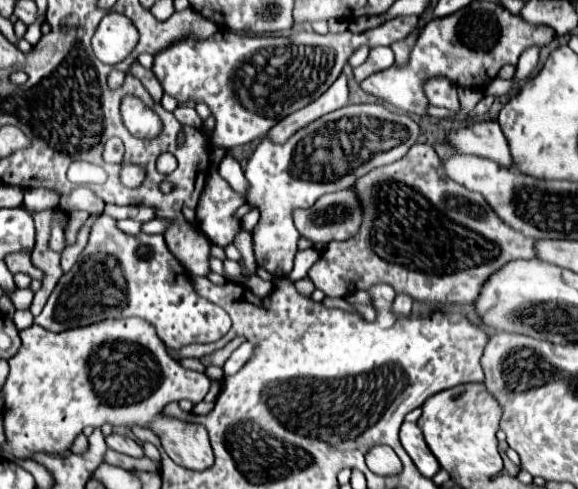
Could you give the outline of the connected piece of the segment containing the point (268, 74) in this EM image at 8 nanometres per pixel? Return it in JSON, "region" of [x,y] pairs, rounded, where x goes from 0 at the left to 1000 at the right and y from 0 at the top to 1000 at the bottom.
{"region":[[[685,33],[671,41],[668,49],[623,70],[599,61],[592,70],[564,70],[564,74],[547,65],[516,65],[502,74],[419,74],[408,65],[381,61],[370,74],[353,82],[343,82],[343,78],[304,82],[301,90],[294,90],[291,98],[277,102],[266,115],[263,147],[277,164],[284,188],[308,200],[308,209],[322,209],[329,200],[339,209],[346,204],[356,209],[367,233],[374,237],[374,266],[367,274],[367,294],[377,303],[398,307],[405,299],[429,294],[443,282],[457,282],[464,266],[474,258],[474,249],[495,241],[498,233],[533,217],[550,196],[557,196],[585,160],[606,110],[619,94],[626,90],[637,90],[640,98],[675,94],[678,86],[702,78],[720,49],[723,49],[723,33]]]}

